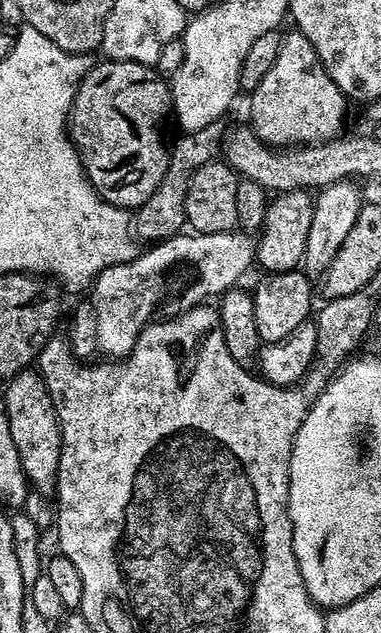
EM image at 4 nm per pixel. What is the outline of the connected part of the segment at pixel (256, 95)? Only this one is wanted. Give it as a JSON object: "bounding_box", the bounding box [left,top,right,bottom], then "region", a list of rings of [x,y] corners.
{"bounding_box":[249,29,348,147],"region":[[[290,29],[282,35],[280,53],[276,53],[276,61],[272,69],[264,73],[264,81],[256,85],[256,89],[249,92],[250,119],[249,126],[271,147],[296,147],[303,143],[323,143],[326,139],[333,139],[343,130],[342,122],[346,119],[348,100],[342,90],[332,81],[330,74],[322,68],[320,57],[316,49],[304,37],[304,33],[297,29]]]}

